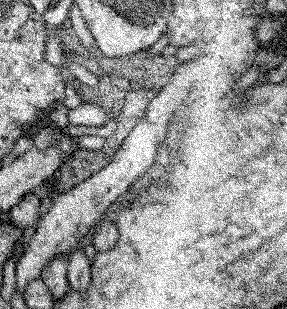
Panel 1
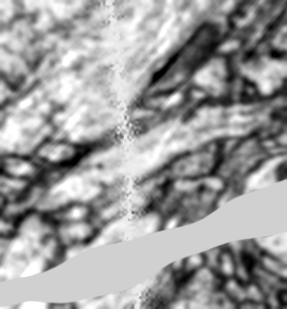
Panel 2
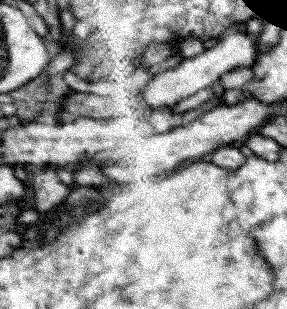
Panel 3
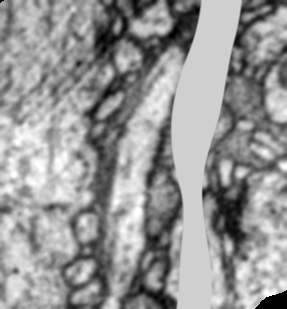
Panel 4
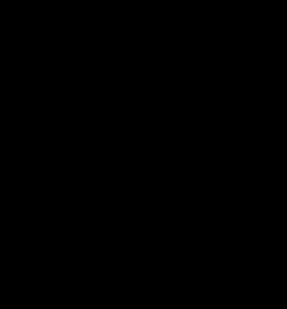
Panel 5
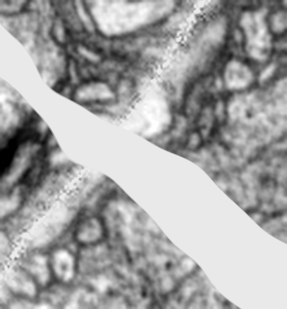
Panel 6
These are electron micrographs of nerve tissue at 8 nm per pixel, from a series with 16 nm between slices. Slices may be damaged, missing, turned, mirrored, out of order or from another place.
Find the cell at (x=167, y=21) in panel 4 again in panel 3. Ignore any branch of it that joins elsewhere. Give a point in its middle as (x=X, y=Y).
(x=0, y=186)

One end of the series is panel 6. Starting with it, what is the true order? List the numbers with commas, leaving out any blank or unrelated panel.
6, 1, 4, 2, 3

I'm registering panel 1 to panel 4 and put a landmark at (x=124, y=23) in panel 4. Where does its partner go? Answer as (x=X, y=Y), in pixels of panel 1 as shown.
(x=248, y=71)

